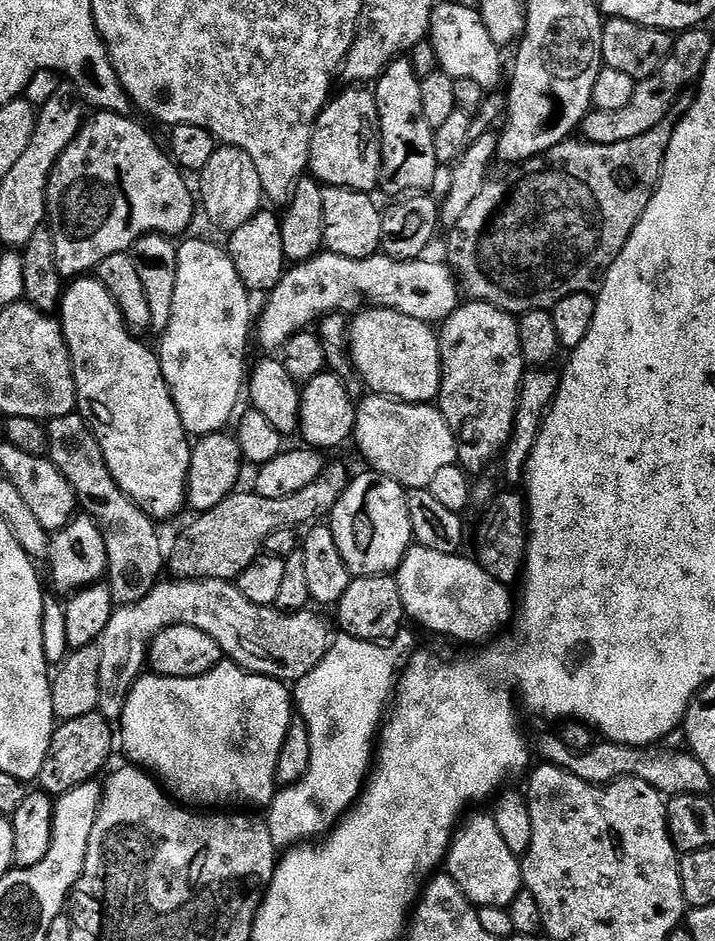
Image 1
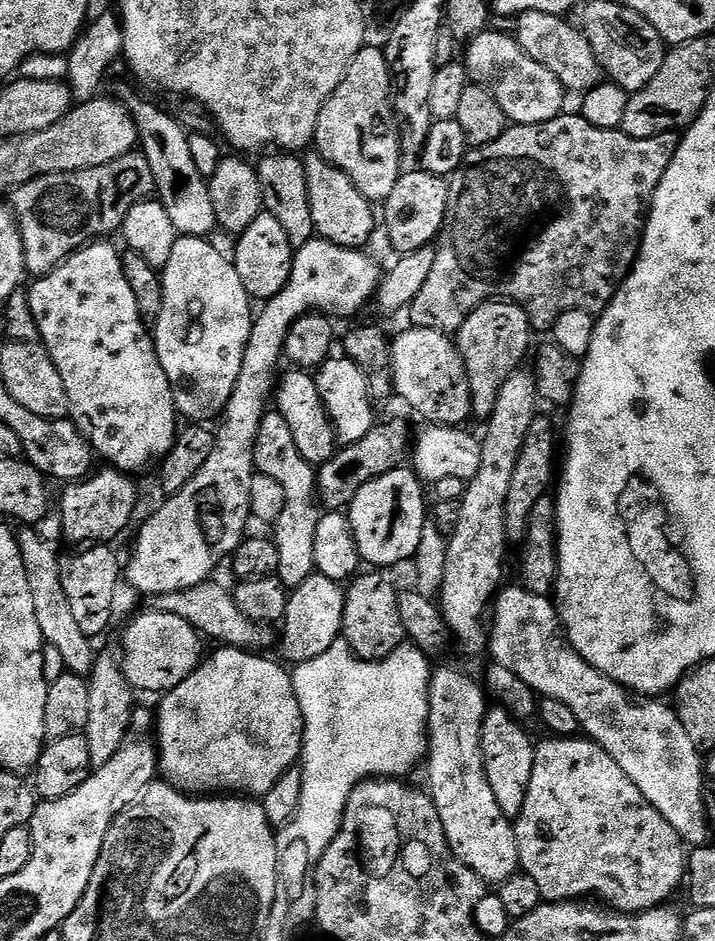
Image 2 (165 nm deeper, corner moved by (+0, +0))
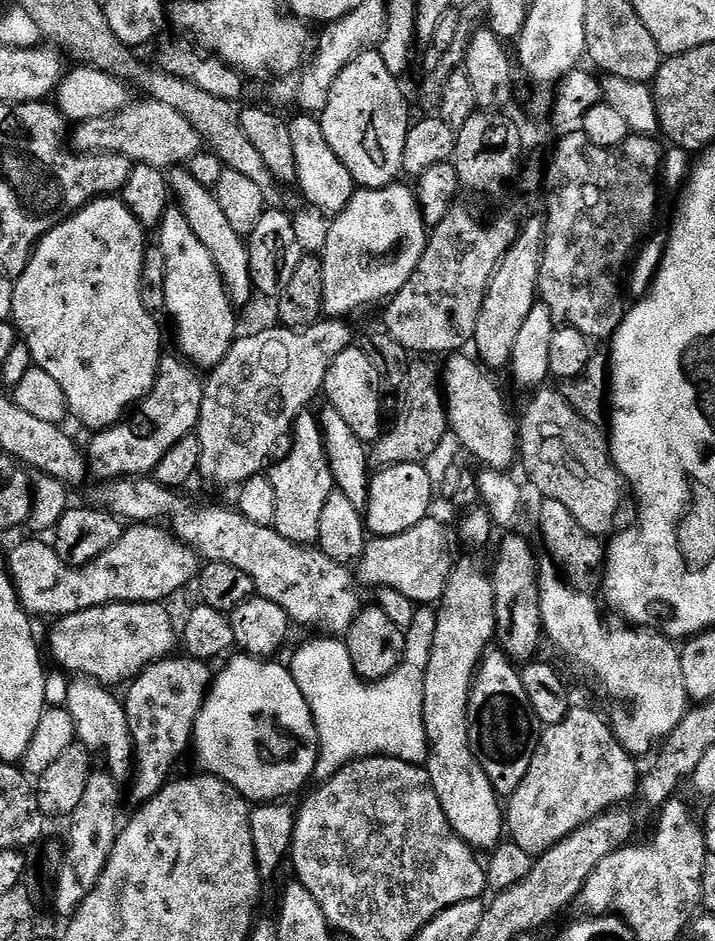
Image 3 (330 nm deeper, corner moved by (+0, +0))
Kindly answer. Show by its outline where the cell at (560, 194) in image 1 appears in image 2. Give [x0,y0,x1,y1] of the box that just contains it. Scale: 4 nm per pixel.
[406,114,678,334]

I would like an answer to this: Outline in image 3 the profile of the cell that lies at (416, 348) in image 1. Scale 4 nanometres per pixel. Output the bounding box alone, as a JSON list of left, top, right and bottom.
[442,354,518,470]

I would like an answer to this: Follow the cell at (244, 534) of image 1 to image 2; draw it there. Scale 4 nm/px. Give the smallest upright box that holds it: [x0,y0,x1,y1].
[316,423,410,510]

